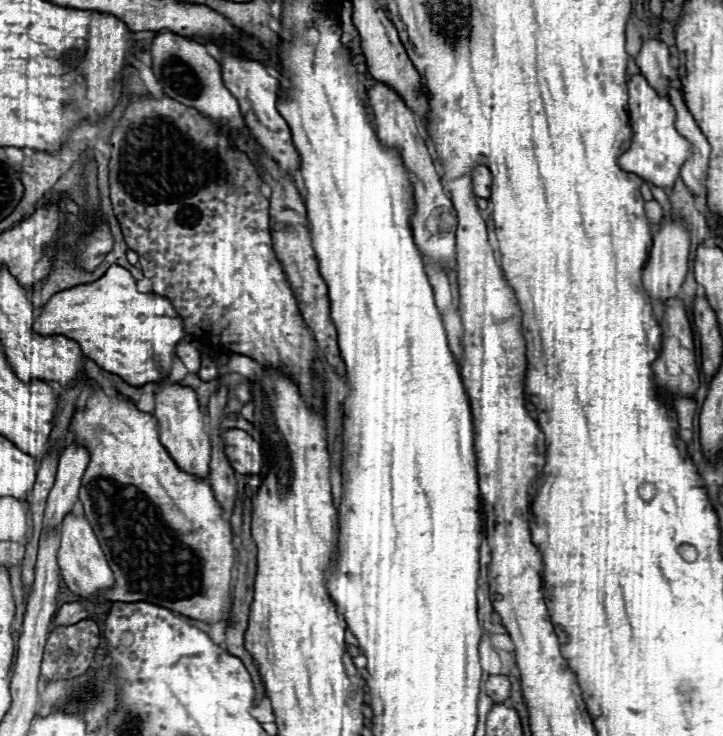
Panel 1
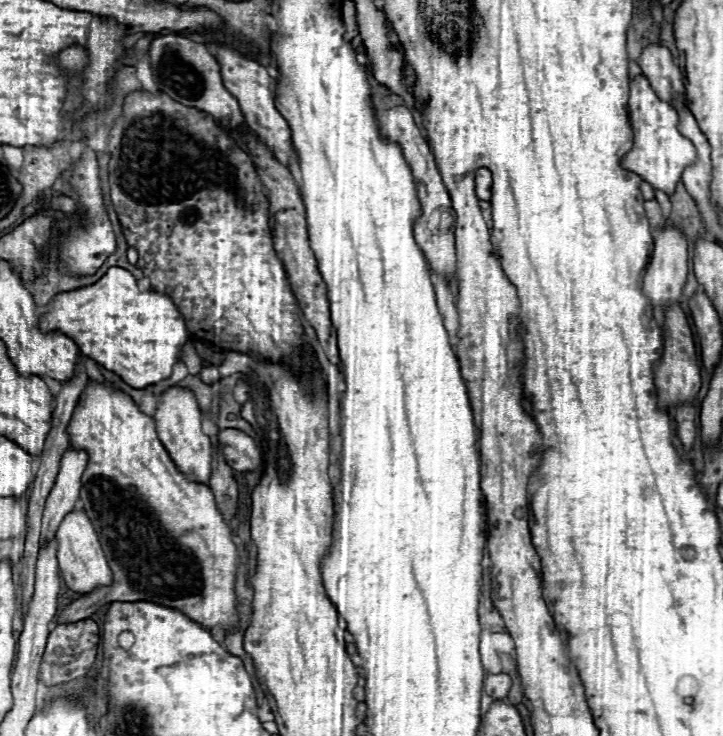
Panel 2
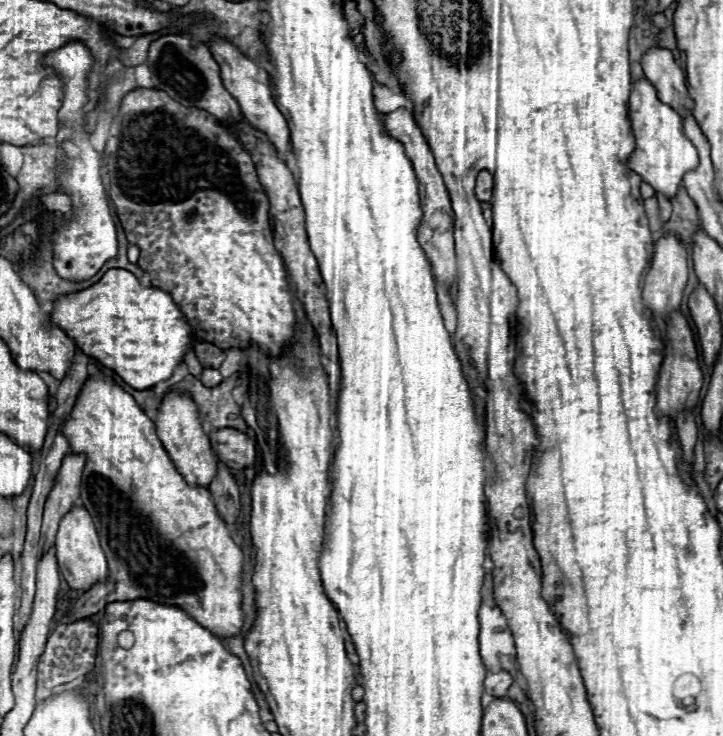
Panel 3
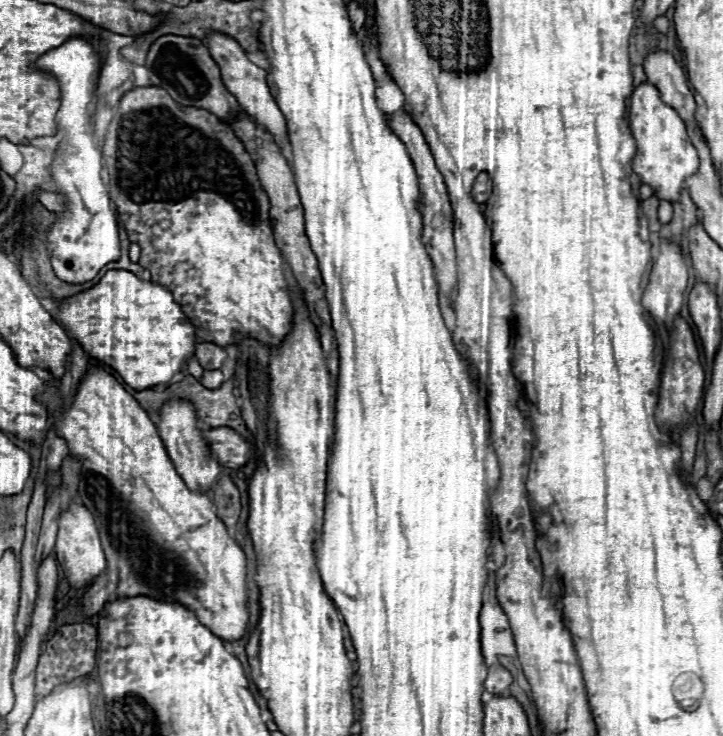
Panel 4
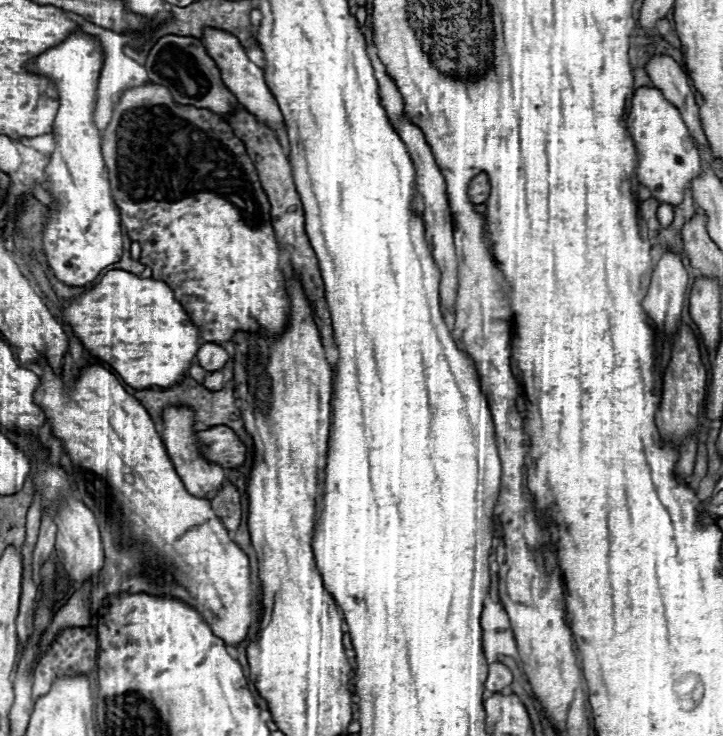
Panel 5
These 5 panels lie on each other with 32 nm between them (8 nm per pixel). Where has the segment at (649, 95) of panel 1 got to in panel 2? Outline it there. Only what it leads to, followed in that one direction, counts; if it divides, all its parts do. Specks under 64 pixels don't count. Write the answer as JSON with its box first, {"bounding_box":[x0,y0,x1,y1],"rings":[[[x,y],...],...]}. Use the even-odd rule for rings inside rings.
{"bounding_box":[624,76,696,196],"rings":[[[638,76],[630,82],[630,122],[634,130],[634,148],[624,156],[624,168],[636,172],[656,190],[666,192],[668,196],[674,194],[676,184],[682,178],[682,172],[696,162],[696,150],[688,138],[684,138],[678,130],[678,112],[668,104],[662,102],[656,92],[652,90],[650,82],[644,76]]]}

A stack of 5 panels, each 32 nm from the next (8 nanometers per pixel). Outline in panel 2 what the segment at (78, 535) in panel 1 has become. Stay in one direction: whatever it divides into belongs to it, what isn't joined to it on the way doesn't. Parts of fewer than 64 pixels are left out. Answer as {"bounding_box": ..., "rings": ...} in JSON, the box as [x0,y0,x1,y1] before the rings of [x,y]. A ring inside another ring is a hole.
{"bounding_box":[56,510,112,594],"rings":[[[72,510],[70,514],[64,516],[64,520],[60,522],[60,528],[56,532],[56,540],[58,540],[60,574],[70,590],[80,592],[80,594],[88,594],[96,586],[112,584],[112,572],[110,572],[104,552],[100,548],[96,530],[84,510]]]}

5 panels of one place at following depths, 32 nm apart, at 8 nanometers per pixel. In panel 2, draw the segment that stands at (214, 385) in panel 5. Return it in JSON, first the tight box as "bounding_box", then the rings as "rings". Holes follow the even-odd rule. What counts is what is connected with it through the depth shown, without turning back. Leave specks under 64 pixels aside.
{"bounding_box":[200,364,220,384],"rings":[[[204,364],[204,366],[202,366],[202,372],[200,372],[200,378],[202,378],[204,384],[214,384],[214,382],[218,382],[218,380],[220,380],[218,368]]]}

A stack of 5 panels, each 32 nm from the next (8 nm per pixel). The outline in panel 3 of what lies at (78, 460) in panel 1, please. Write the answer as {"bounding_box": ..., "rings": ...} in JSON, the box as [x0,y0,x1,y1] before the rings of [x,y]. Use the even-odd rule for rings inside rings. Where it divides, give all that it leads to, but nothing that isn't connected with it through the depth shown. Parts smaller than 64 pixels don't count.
{"bounding_box":[38,454,84,556],"rings":[[[68,454],[62,460],[62,468],[58,472],[58,482],[54,484],[54,488],[46,500],[38,556],[42,556],[44,552],[48,552],[52,548],[60,516],[64,516],[64,512],[68,512],[68,508],[72,508],[72,504],[78,500],[82,470],[84,470],[84,456]]]}

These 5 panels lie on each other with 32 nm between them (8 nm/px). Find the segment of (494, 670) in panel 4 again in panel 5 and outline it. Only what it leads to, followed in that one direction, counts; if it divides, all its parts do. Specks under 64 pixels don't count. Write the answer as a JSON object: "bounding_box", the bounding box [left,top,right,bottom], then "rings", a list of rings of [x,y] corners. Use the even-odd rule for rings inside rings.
{"bounding_box":[486,662,512,692],"rings":[[[492,662],[488,680],[486,680],[486,688],[490,692],[504,692],[506,686],[510,686],[510,682],[512,682],[512,672],[502,662]]]}

